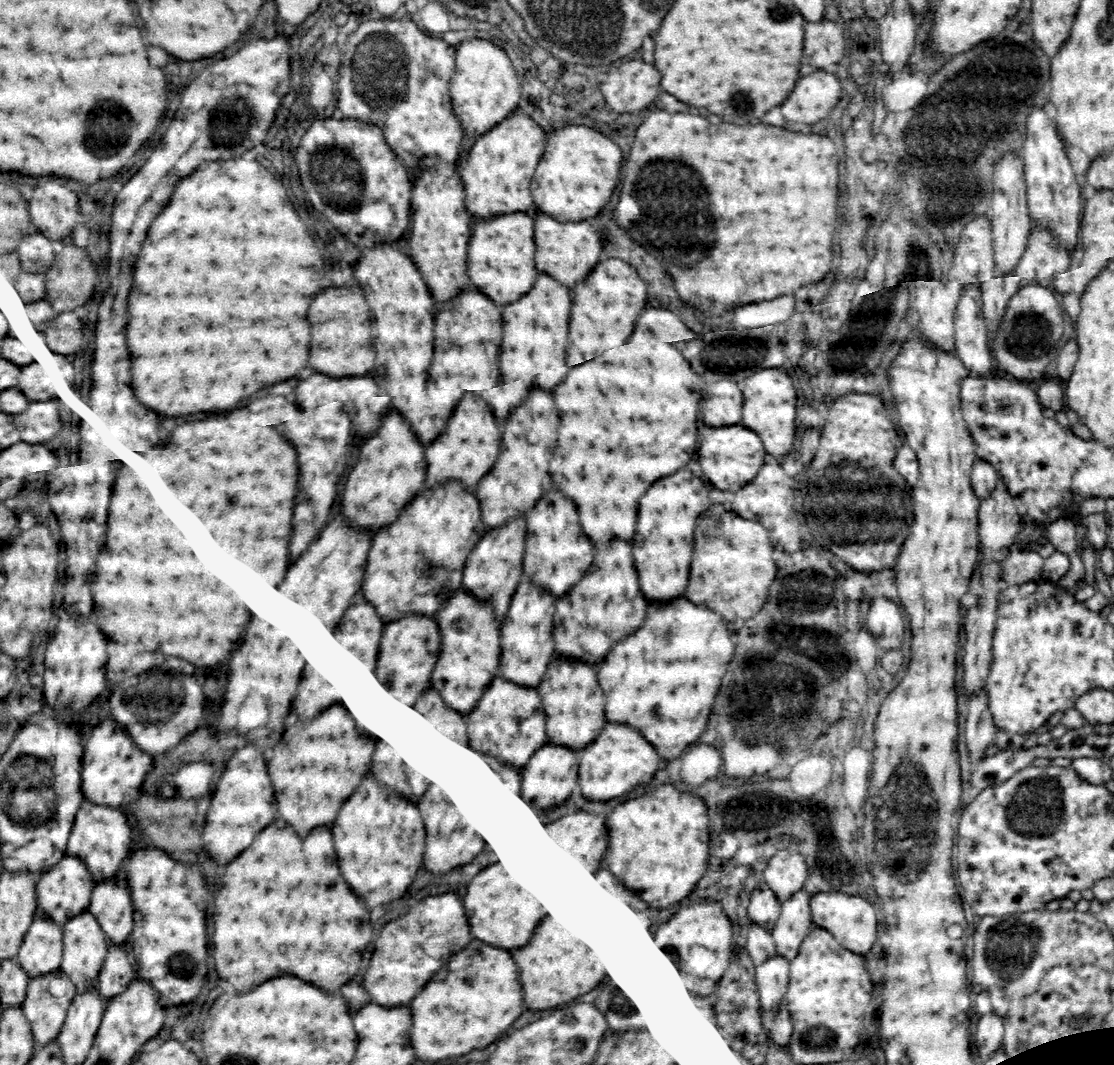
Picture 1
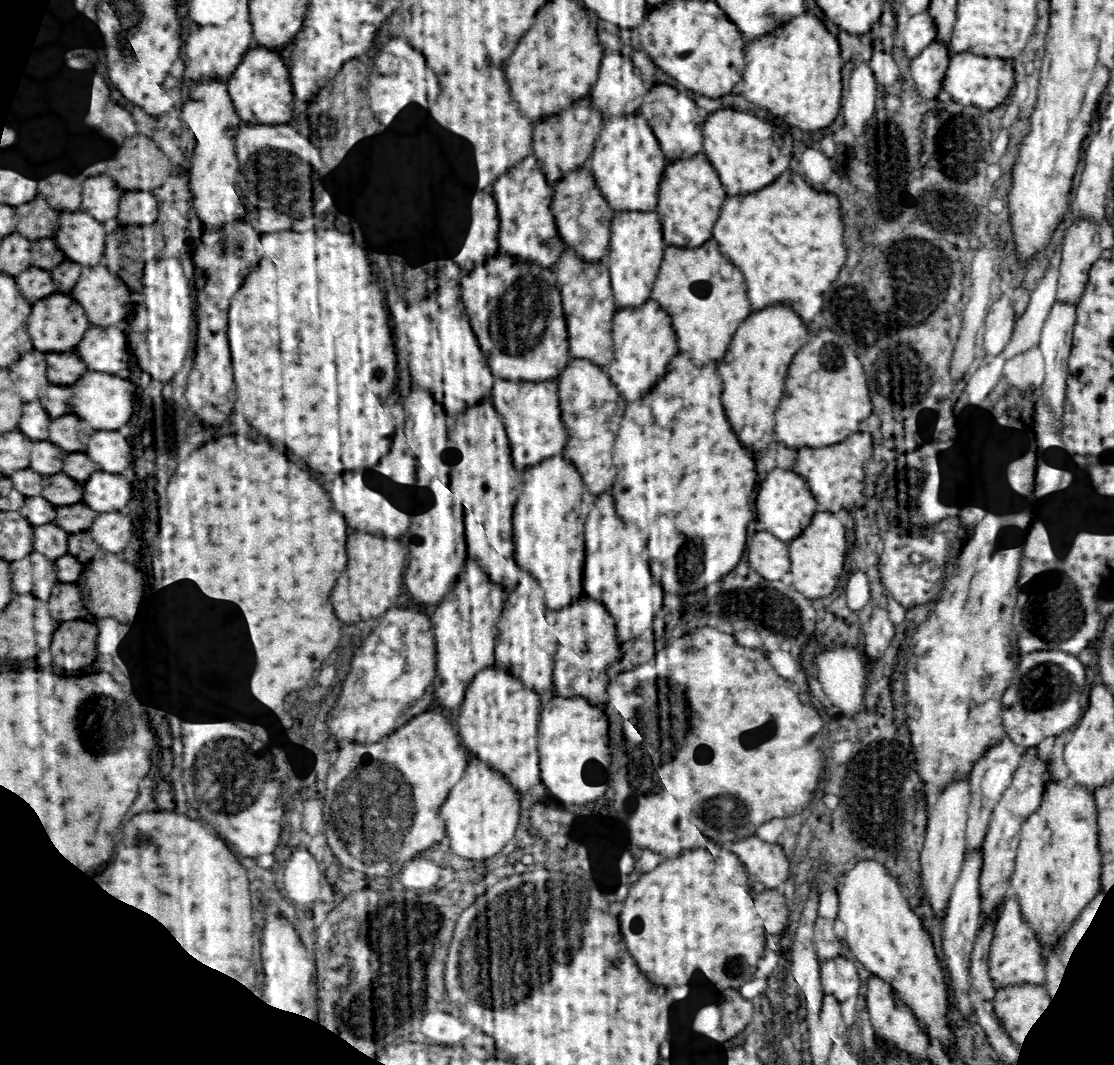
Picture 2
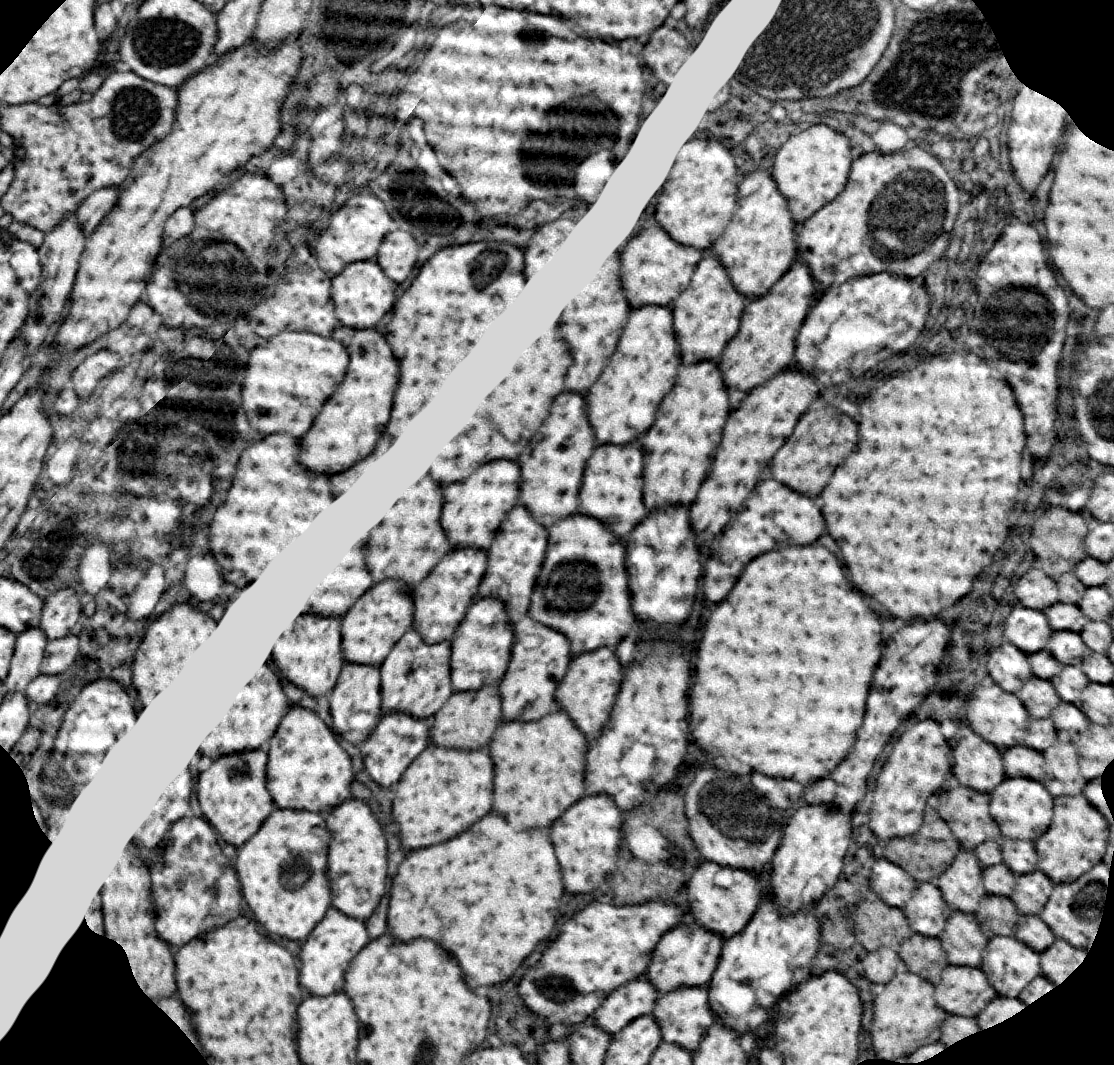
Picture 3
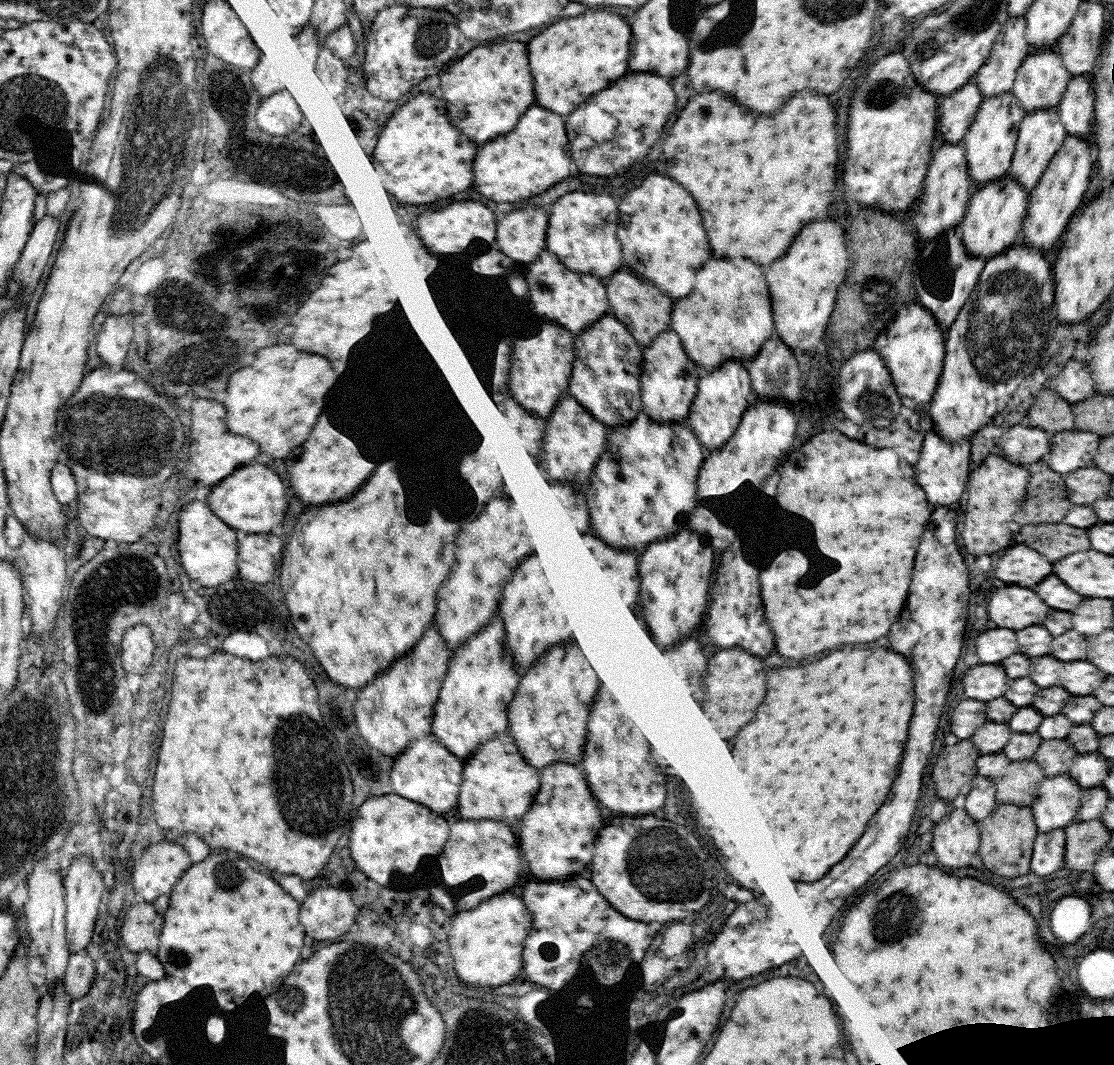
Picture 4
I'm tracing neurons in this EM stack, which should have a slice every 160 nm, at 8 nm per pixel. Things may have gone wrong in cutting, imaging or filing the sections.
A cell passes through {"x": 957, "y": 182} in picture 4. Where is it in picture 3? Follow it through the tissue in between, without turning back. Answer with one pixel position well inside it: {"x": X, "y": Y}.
{"x": 624, "y": 1004}

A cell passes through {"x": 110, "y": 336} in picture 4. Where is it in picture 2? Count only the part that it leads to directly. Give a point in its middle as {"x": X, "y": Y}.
{"x": 1000, "y": 323}

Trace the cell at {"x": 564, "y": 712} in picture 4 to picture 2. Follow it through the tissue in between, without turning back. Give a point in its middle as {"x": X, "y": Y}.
{"x": 485, "y": 489}

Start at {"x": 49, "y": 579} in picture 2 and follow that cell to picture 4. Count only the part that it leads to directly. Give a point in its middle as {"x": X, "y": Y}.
{"x": 1018, "y": 785}

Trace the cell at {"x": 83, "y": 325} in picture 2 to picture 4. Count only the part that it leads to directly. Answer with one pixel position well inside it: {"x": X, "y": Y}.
{"x": 1092, "y": 573}

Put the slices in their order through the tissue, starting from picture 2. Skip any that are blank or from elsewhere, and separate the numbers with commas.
2, 3, 1, 4

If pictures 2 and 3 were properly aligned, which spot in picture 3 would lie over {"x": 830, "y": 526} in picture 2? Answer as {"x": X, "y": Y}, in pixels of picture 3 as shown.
{"x": 328, "y": 261}

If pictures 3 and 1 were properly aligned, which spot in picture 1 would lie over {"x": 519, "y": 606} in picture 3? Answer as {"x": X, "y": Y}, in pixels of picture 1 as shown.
{"x": 462, "y": 630}

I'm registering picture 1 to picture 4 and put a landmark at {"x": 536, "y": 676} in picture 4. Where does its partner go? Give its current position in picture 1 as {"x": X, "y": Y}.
{"x": 482, "y": 354}

